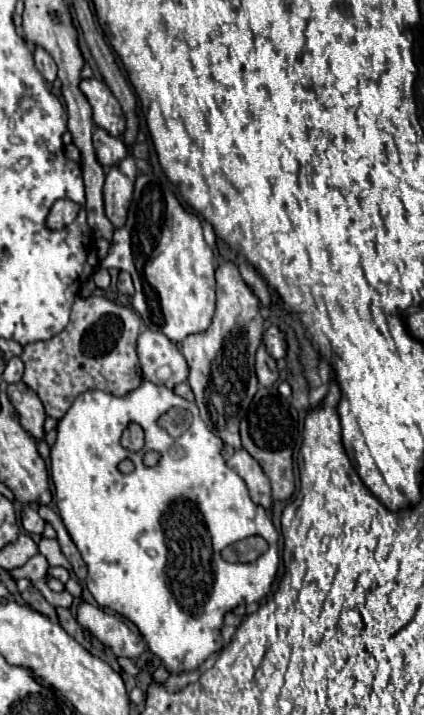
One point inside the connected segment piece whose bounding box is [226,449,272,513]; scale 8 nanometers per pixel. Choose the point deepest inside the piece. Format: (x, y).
(257, 483)

